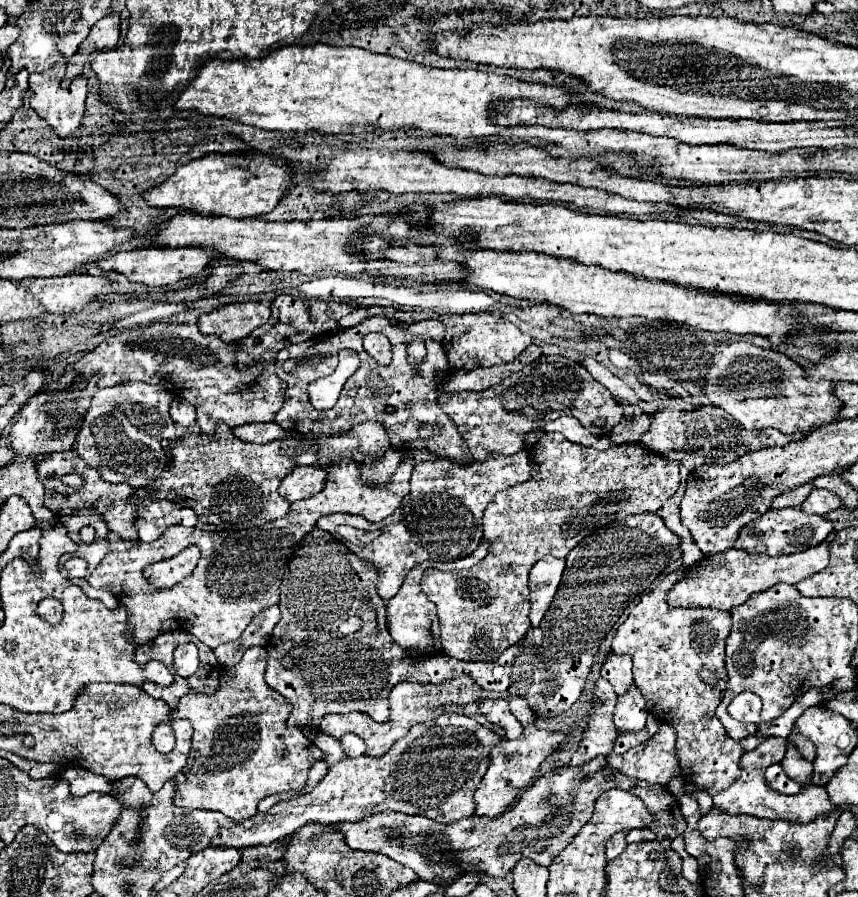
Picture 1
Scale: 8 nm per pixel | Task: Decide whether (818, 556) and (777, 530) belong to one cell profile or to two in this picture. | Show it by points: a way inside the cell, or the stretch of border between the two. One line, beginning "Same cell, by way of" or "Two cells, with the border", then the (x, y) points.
Two cells, with the border (732, 548), (756, 555), (764, 554), (770, 557), (779, 557), (807, 551), (812, 547), (820, 545), (822, 541), (828, 540)

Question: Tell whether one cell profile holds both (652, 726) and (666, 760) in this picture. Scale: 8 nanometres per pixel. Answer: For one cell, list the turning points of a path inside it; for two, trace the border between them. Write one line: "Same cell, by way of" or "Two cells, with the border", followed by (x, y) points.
Two cells, with the border (613, 752), (623, 755), (634, 747), (648, 742), (659, 731), (660, 723)

